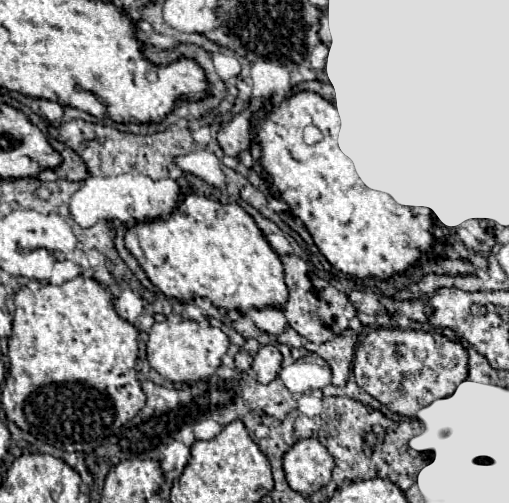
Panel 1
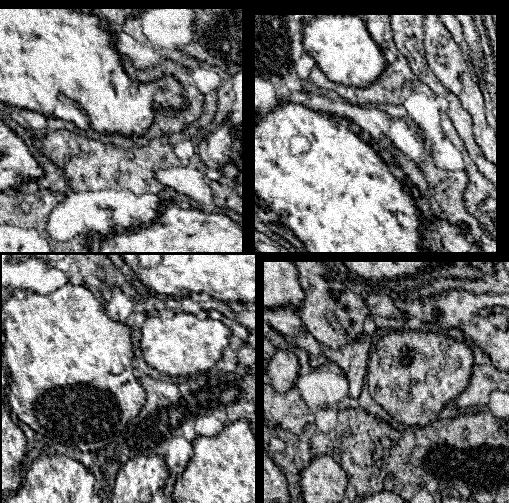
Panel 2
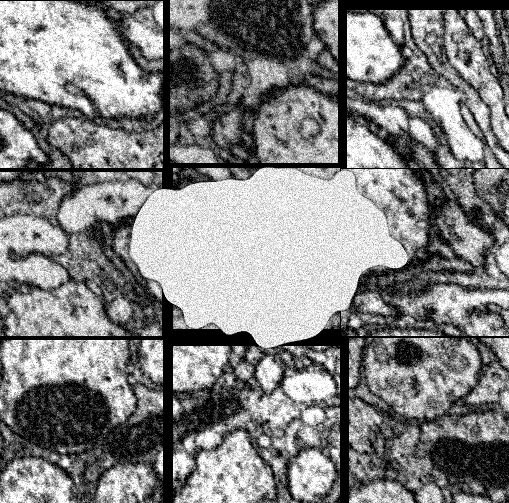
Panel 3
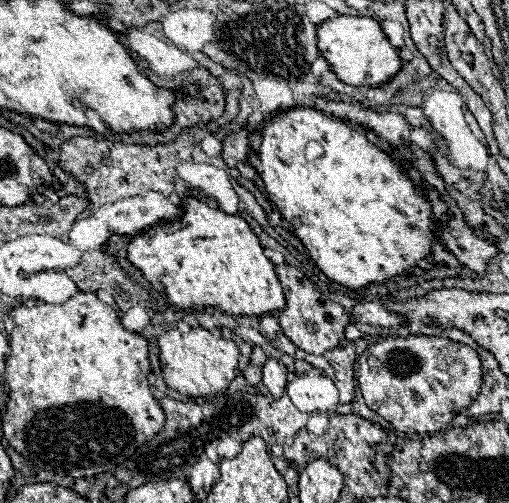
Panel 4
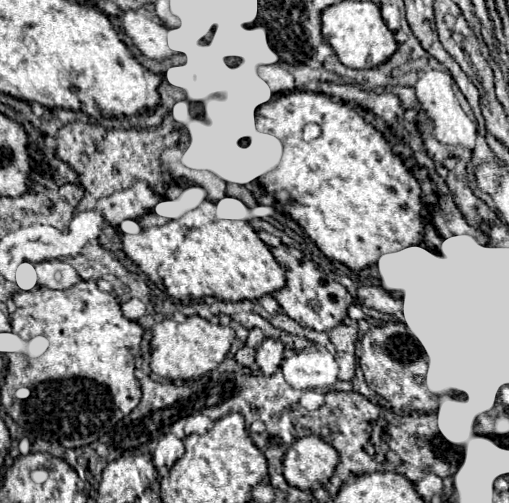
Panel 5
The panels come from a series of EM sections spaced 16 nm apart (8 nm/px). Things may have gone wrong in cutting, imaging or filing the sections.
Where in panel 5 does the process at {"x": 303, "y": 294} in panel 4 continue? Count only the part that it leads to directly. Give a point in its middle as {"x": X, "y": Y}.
{"x": 311, "y": 299}

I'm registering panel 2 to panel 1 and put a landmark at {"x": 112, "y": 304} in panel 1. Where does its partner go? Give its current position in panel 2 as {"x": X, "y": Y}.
{"x": 103, "y": 307}

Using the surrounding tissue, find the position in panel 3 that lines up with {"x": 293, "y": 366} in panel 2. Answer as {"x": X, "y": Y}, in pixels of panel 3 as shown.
{"x": 279, "y": 369}

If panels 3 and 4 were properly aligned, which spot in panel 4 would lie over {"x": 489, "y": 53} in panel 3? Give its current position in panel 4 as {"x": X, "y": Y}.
{"x": 492, "y": 54}

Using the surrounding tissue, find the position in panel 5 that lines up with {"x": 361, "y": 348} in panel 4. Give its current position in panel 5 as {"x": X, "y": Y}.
{"x": 364, "y": 330}

